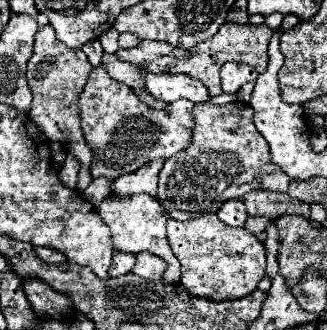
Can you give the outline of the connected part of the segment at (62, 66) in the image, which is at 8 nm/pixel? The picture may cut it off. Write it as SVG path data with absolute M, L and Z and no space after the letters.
M50 24L42 26L36 34L34 40L34 54L28 62L28 70L26 70L26 78L28 78L28 86L34 94L32 100L32 110L30 116L32 122L38 126L38 130L48 138L48 140L58 140L64 150L68 150L70 154L76 154L76 158L80 160L82 168L78 174L78 190L84 192L88 188L88 184L92 182L90 176L90 162L92 162L92 152L86 146L86 140L82 136L82 128L80 128L80 116L78 116L78 104L76 98L82 92L84 84L88 82L88 74L92 72L92 64L88 62L86 54L76 48L68 48L64 46L58 38L56 32L52 30Z

